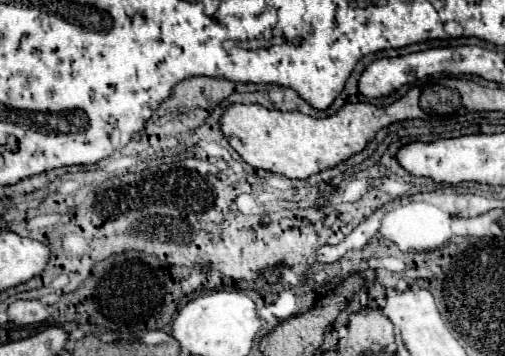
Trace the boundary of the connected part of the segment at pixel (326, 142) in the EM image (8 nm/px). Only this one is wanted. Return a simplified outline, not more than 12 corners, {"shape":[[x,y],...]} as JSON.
{"shape":[[419,88],[329,118],[231,104],[221,130],[253,168],[305,180],[381,128],[428,119]]}

